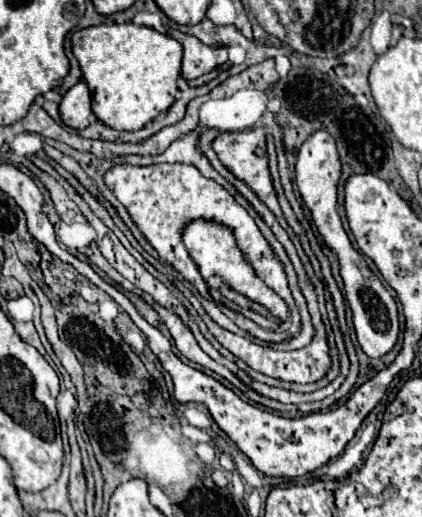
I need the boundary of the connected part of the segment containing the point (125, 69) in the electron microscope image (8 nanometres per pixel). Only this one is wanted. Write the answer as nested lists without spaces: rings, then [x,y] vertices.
[[[133,22],[125,24],[99,24],[77,30],[71,36],[71,50],[77,58],[83,80],[91,90],[91,110],[93,114],[113,130],[141,130],[147,122],[157,118],[165,108],[169,108],[177,94],[177,78],[181,76],[181,58],[183,48],[171,36],[159,34],[147,26],[135,26]]]

